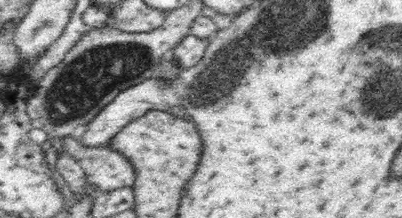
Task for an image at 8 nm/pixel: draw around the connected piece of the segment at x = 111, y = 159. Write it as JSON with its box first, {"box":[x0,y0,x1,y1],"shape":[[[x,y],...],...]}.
{"box":[64,136,135,193],"shape":[[[68,136],[64,140],[64,150],[84,169],[86,179],[98,193],[113,192],[121,187],[131,187],[135,172],[131,162],[109,147],[88,147]]]}

